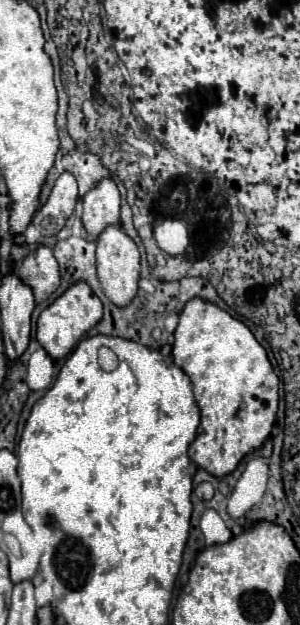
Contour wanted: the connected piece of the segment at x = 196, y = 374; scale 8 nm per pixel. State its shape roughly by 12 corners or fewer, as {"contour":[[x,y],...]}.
{"contour":[[192,299],[172,361],[214,477],[264,445],[280,381],[242,321]]}

